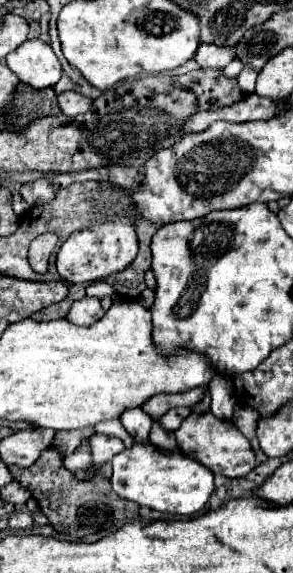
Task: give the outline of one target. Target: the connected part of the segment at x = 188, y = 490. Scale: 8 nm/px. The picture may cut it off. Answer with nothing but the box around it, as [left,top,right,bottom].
[113,409,213,515]

